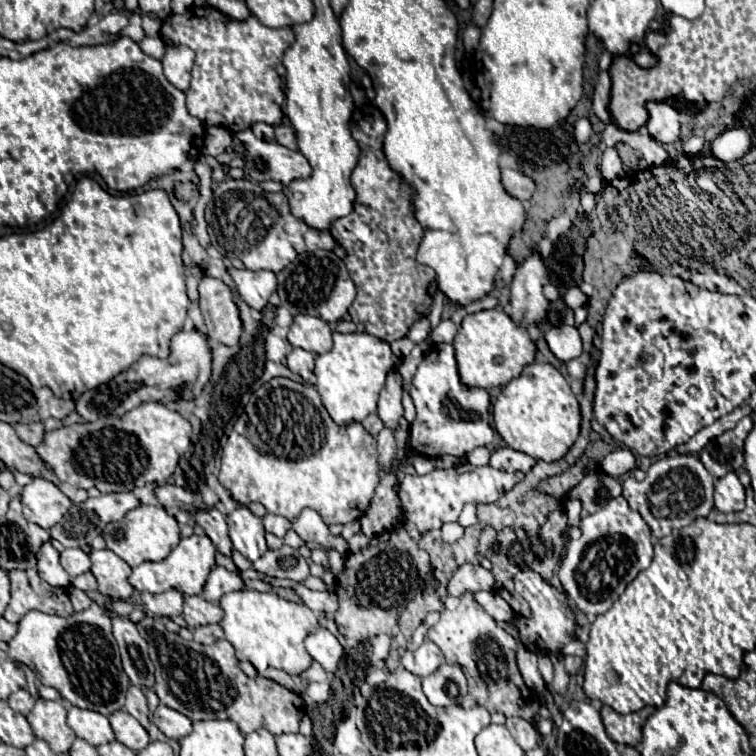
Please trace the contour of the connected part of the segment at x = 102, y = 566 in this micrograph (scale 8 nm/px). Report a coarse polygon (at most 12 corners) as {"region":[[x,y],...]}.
{"region":[[91,550],[99,592],[129,600],[129,564],[111,550]]}

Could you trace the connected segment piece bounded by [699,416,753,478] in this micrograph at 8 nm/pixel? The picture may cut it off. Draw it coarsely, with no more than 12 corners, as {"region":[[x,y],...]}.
{"region":[[745,416],[701,450],[715,478],[743,466],[743,442],[753,420]]}

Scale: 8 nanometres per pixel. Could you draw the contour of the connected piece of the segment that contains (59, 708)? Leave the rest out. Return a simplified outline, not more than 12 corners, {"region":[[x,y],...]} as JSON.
{"region":[[39,698],[27,714],[37,738],[55,754],[67,752],[75,732],[63,702]]}

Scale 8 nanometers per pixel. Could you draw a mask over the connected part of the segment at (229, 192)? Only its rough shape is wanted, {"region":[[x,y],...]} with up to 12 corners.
{"region":[[249,180],[213,188],[211,244],[249,270],[279,272],[299,252],[335,248]]}

